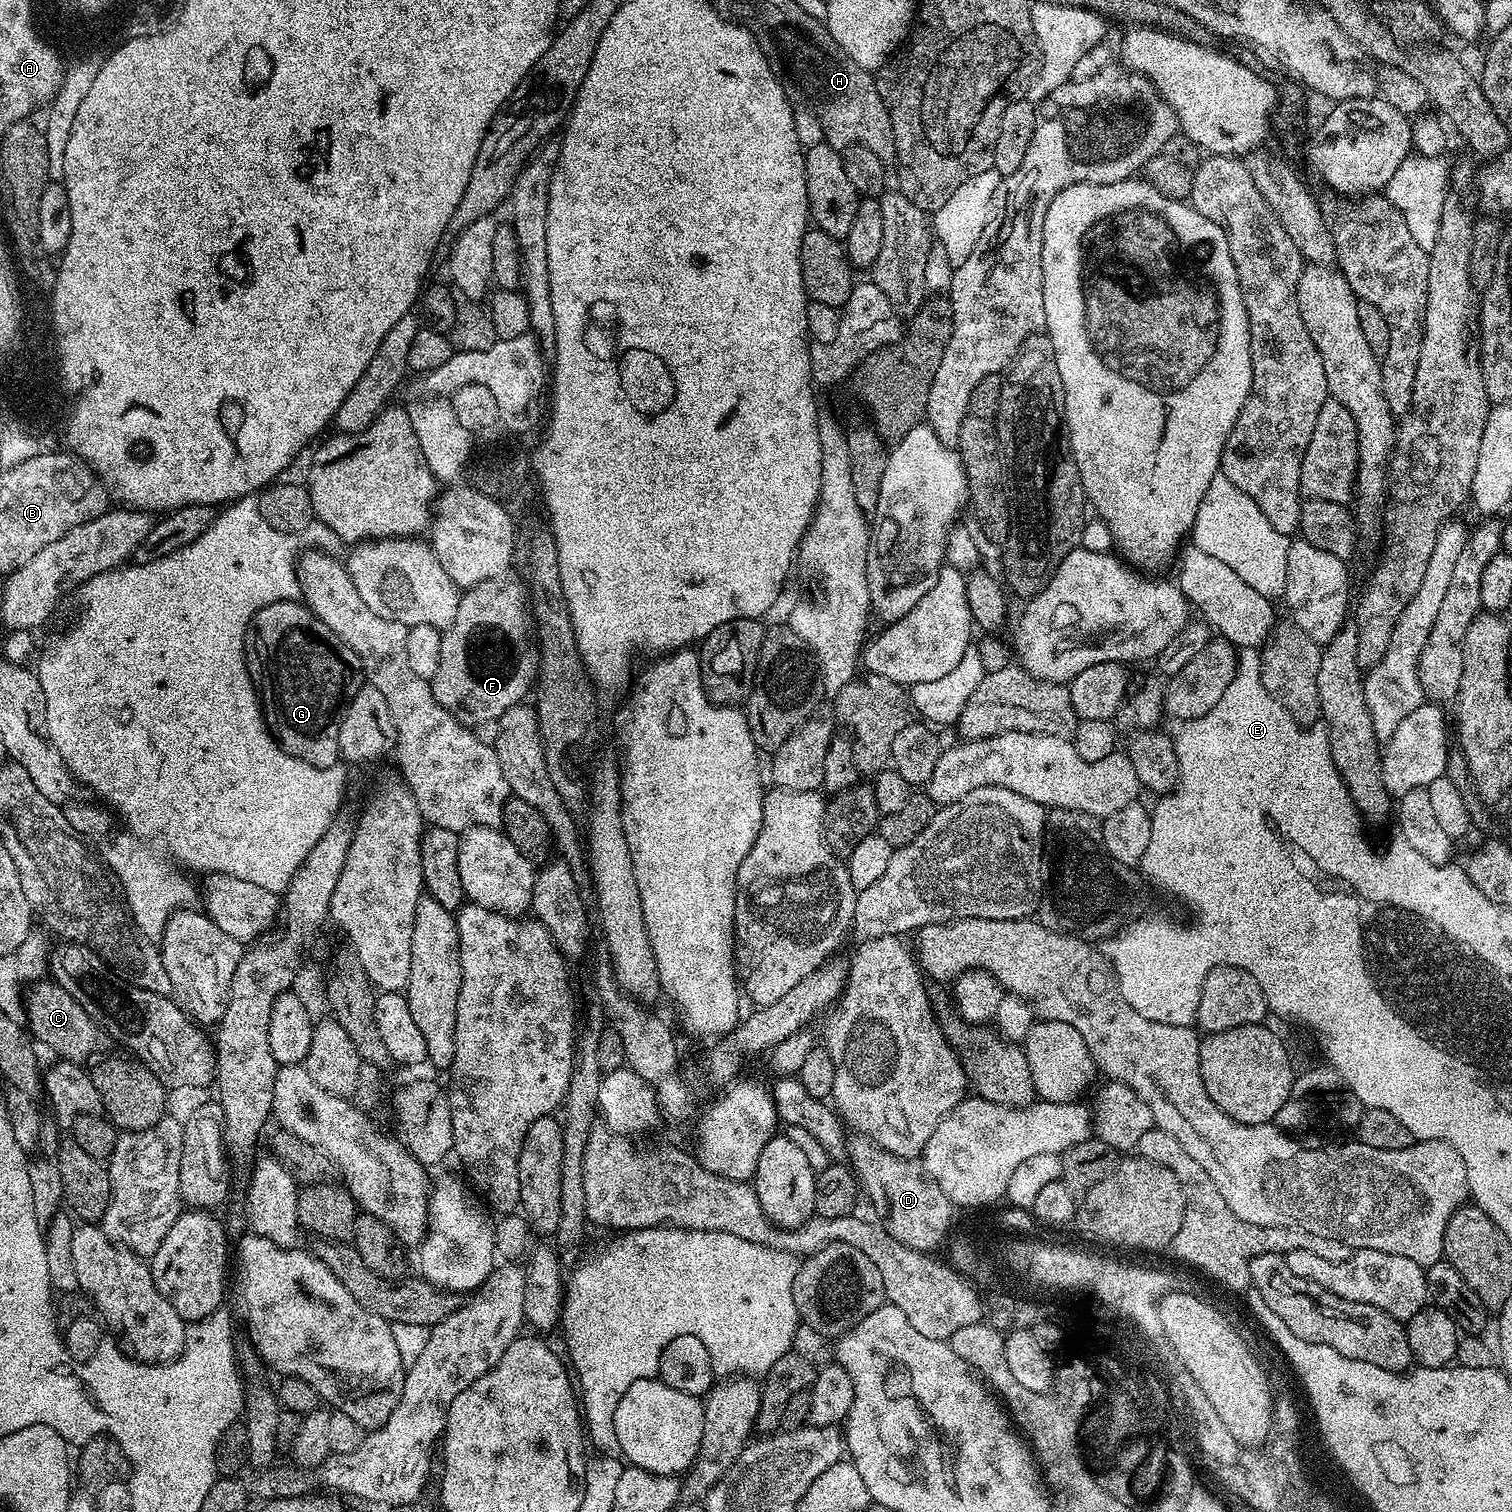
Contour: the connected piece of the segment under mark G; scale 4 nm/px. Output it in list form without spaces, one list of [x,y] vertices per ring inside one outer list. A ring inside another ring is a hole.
[[[299,599],[262,606],[252,619],[251,631],[247,647],[260,647],[268,659],[268,673],[260,688],[268,731],[294,758],[315,768],[333,768],[341,759],[338,730],[344,709],[358,687],[358,654]]]

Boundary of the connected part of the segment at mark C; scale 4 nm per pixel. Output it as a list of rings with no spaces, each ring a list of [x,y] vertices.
[[[43,980],[31,985],[24,998],[25,1010],[29,1033],[39,1045],[42,1043],[50,1048],[59,1059],[79,1065],[87,1063],[86,1060],[99,1048],[101,1042],[104,1042],[100,1027],[55,981]]]

